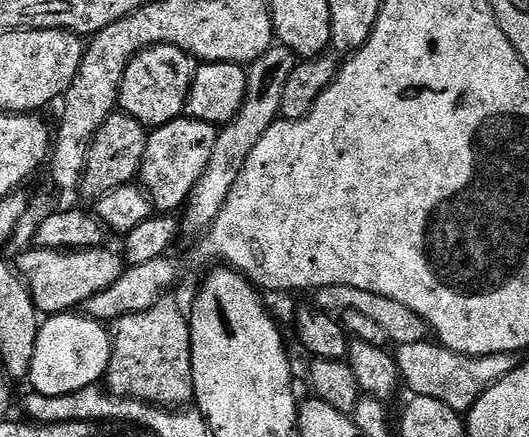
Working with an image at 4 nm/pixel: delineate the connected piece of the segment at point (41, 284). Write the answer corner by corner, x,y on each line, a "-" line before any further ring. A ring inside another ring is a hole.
28,247
17,260
19,273
25,279
29,291
33,295
33,303
40,314
52,315
70,313
78,310
97,291
105,291
105,287
113,287
122,275
125,261
111,250
102,249
36,249

